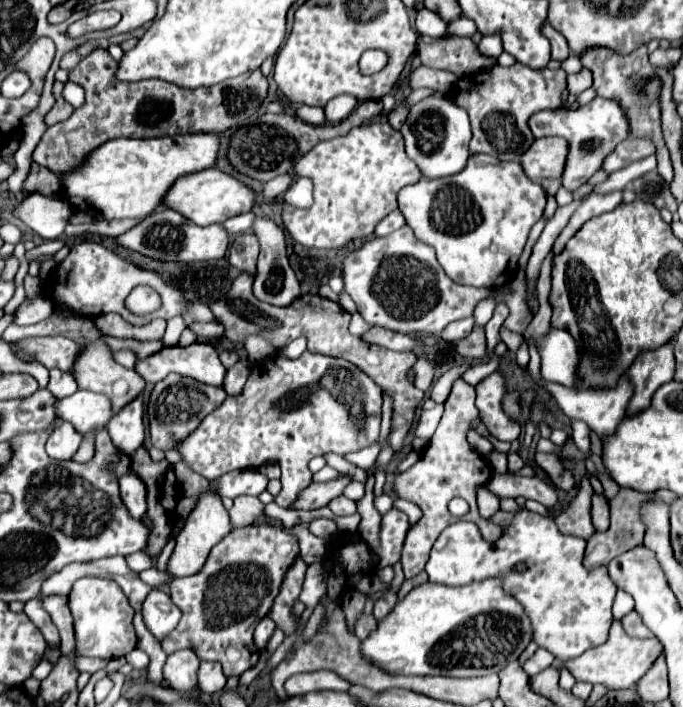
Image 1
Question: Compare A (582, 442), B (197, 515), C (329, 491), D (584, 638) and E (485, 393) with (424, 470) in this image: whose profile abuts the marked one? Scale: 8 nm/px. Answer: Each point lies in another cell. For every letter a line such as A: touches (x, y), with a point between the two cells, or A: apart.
A: apart
B: apart
C: apart
D: touches (453, 524)
E: touches (475, 402)

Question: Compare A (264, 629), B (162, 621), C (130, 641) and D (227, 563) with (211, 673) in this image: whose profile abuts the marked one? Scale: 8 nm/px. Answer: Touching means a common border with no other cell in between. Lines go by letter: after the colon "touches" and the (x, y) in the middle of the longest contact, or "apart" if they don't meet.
A: apart
B: apart
C: apart
D: touches (216, 662)

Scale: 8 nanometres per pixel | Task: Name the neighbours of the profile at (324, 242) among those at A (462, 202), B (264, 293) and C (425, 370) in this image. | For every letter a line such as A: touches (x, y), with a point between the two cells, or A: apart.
A: touches (402, 188)
B: touches (284, 231)
C: apart

